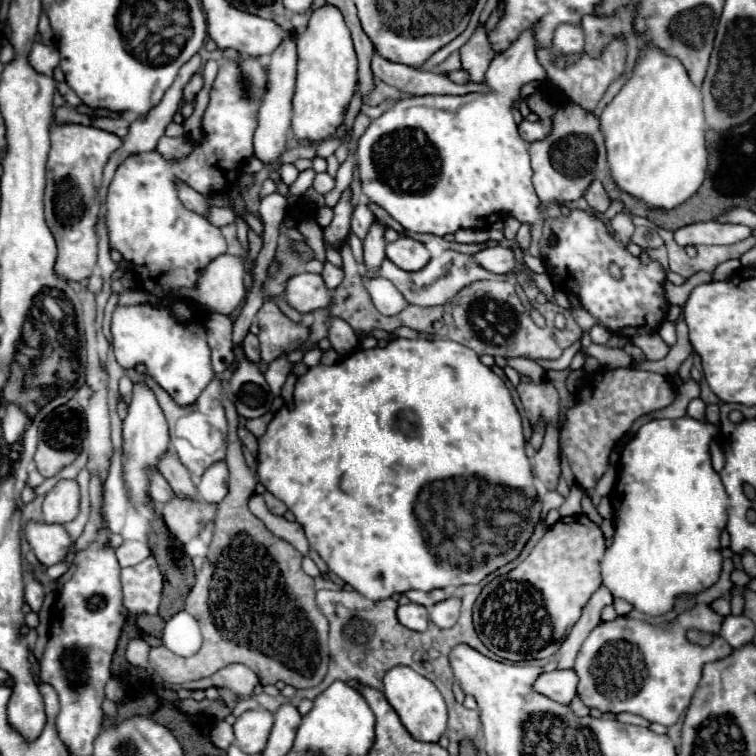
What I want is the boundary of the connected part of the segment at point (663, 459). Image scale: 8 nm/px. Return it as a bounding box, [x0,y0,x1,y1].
[602,417,728,617]

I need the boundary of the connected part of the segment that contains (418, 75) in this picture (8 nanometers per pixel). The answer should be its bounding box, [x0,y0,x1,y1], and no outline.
[372,51,490,95]

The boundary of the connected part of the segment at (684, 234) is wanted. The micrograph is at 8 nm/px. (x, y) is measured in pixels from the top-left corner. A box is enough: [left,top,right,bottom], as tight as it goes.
[674,221,752,247]

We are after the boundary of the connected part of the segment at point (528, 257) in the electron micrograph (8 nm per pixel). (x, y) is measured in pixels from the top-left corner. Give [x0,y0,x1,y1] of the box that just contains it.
[522,250,547,274]

